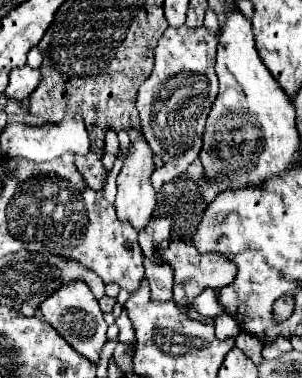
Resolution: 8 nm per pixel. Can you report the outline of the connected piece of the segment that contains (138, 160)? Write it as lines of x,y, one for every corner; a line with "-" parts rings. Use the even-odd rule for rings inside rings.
131,131
129,137
131,137
131,149
129,149
129,155
123,163
123,169
121,169
119,177
117,177
115,209
117,209
119,221
125,221
125,223
133,225
133,229
141,231
151,221
151,213
155,209
155,191
149,183
149,177
153,173
153,151
149,149
149,145
147,145
147,141
141,133

